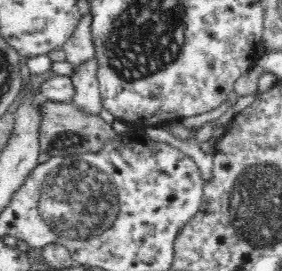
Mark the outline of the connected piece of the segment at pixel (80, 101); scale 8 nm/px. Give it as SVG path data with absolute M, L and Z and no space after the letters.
M92 58L80 66L74 68L74 74L70 76L72 84L74 84L74 90L76 90L76 96L72 100L74 106L78 108L84 108L86 112L92 112L92 114L100 114L104 104L100 100L100 82L98 82L98 60Z

